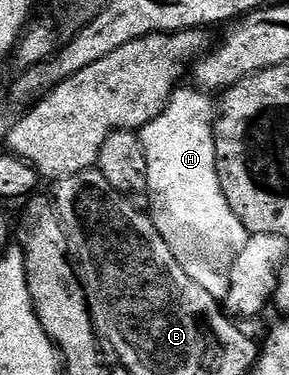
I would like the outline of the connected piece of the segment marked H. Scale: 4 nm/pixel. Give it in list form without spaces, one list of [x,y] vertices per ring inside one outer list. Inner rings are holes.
[[[177,88],[166,109],[139,131],[151,174],[150,213],[186,272],[206,292],[224,300],[228,296],[234,262],[250,235],[234,208],[230,208],[220,179],[214,102],[203,89],[184,89]]]

